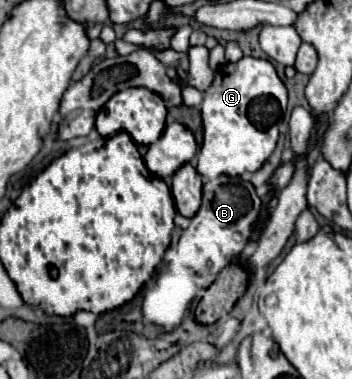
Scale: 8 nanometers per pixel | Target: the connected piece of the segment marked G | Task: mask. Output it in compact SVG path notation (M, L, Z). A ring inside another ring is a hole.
M243 56L239 62L219 68L201 104L203 144L199 150L197 172L205 178L257 172L275 150L279 120L285 110L287 90L271 62Z

